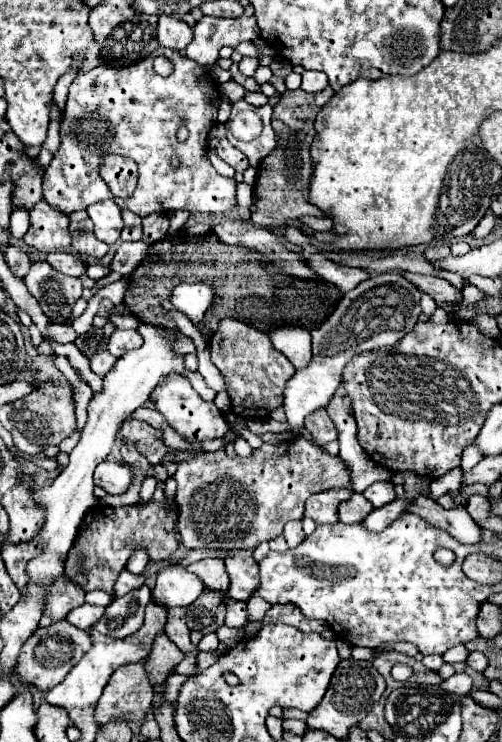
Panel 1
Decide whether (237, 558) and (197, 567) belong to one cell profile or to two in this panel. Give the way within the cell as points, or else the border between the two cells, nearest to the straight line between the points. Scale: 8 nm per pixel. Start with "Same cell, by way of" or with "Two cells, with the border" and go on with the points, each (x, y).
Two cells, with the border (222, 559), (223, 563), (225, 564), (225, 569), (227, 570), (228, 576), (230, 577), (229, 590), (226, 592)

